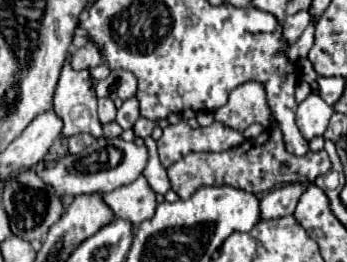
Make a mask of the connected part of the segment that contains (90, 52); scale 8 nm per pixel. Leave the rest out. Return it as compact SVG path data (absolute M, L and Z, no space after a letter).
M95 42L85 44L79 50L73 50L73 68L75 70L83 70L83 68L95 68L99 64L103 64L103 54L99 52L99 48L95 48Z

